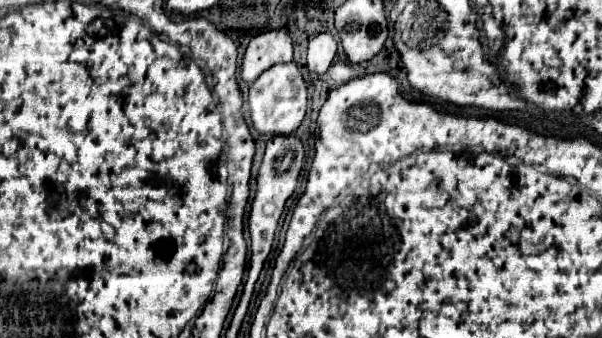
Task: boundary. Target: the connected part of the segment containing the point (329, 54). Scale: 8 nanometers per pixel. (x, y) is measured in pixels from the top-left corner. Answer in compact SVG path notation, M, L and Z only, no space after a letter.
M318 34L308 46L308 70L324 74L336 56L336 40L332 34Z

